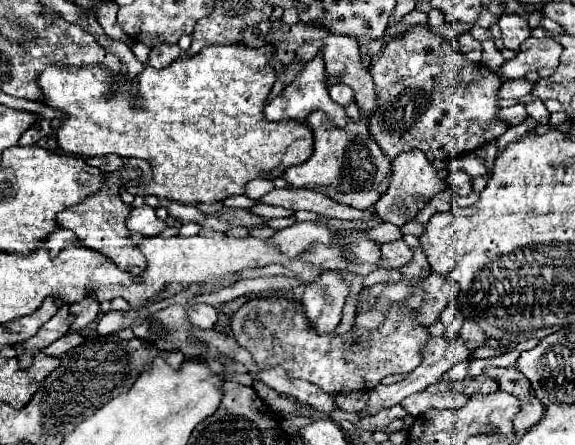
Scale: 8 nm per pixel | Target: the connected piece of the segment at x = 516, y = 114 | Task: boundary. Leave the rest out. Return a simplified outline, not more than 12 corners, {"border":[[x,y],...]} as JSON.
{"border":[[524,104],[502,108],[500,118],[510,126],[520,124],[526,114]]}

